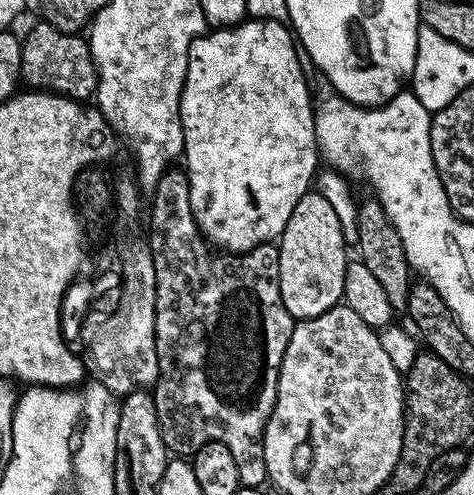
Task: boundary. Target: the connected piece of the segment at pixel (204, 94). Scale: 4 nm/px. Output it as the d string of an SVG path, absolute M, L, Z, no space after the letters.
M245 20L239 26L231 28L216 28L192 41L191 54L188 57L187 78L184 81L184 92L180 97L180 119L184 125L183 161L188 161L188 203L192 209L192 218L200 229L201 235L209 243L221 246L232 256L248 253L255 246L263 246L279 239L286 228L286 220L290 220L290 212L294 212L294 204L309 193L312 177L316 174L316 158L318 162L318 147L316 144L316 120L314 117L314 98L308 95L310 84L304 79L300 67L301 55L298 53L294 34L280 20Z

